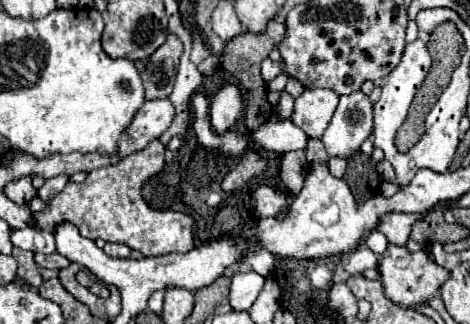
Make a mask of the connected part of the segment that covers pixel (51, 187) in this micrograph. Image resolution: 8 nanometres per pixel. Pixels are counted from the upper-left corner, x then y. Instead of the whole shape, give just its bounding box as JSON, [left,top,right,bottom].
[37,175,69,201]

